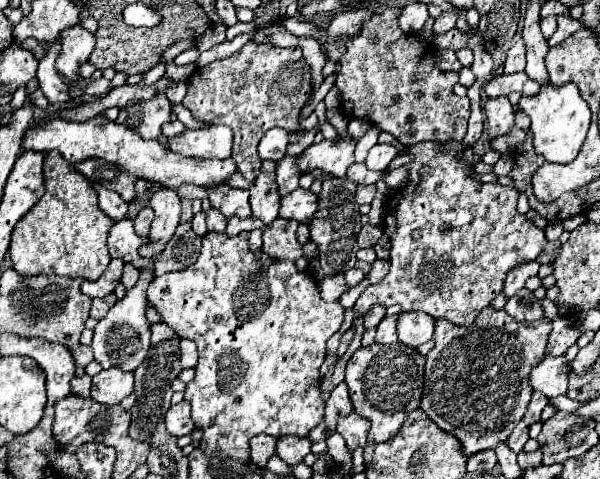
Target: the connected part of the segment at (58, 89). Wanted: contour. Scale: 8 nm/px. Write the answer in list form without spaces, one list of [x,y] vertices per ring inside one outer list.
[[[42,43],[40,45],[44,47],[44,57],[38,61],[38,71],[36,71],[36,77],[40,81],[40,89],[42,93],[48,97],[48,101],[52,103],[64,103],[68,101],[68,85],[66,81],[58,75],[54,63],[60,55],[60,43]]]

